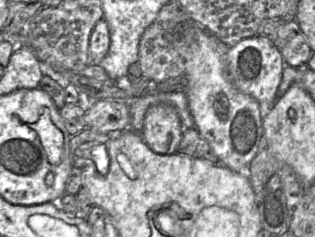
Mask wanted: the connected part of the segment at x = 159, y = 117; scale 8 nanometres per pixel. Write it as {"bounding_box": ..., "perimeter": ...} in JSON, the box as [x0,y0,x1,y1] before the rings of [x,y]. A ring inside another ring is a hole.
{"bounding_box":[140,104,183,155],"perimeter":[[[167,104],[151,106],[146,111],[140,134],[153,152],[160,155],[177,153],[183,128],[175,108]]]}

